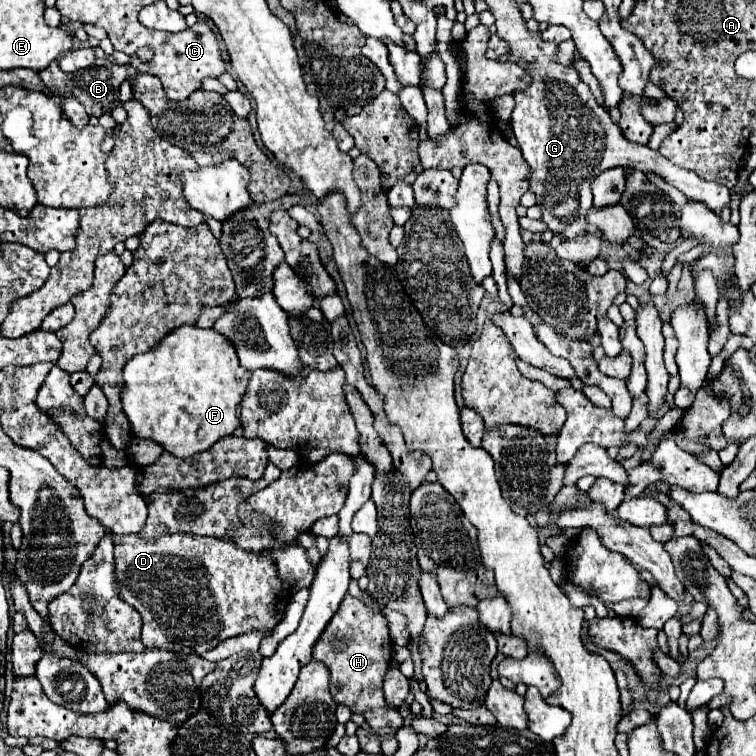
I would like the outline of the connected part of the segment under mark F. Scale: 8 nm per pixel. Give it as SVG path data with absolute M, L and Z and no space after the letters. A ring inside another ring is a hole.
M187 324L163 336L153 350L133 356L123 368L123 378L123 410L135 436L155 440L173 456L189 458L239 428L237 406L251 372L239 366L229 338L211 328Z

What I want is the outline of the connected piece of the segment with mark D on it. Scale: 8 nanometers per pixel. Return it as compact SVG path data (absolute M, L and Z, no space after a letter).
M115 534L113 540L119 596L141 614L141 640L147 648L201 656L205 650L215 648L235 634L247 634L249 630L273 630L285 616L288 602L279 600L283 594L281 580L275 564L265 554L245 552L227 538L195 534L165 534L157 540L141 540L137 534Z

